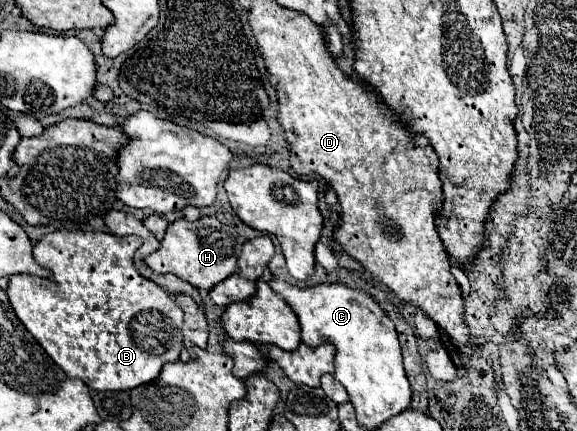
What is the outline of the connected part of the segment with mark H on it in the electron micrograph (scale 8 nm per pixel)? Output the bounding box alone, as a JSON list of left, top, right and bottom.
[144,216,242,290]

